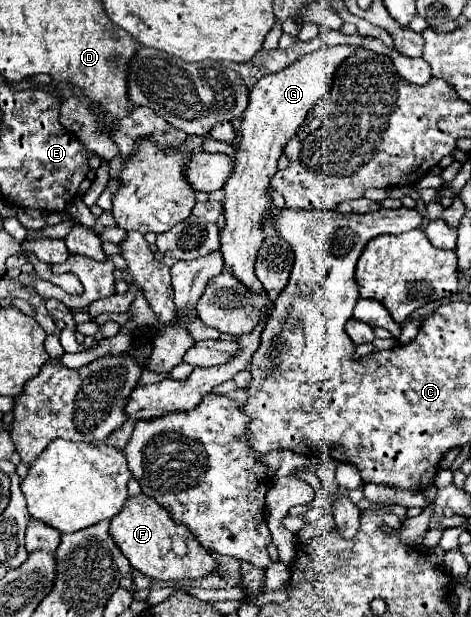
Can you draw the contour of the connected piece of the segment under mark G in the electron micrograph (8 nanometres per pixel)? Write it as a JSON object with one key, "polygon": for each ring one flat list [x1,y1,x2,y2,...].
{"polygon":[[330,46,322,48,318,52,302,56,292,66,268,74,260,78,254,88,250,90,250,102,242,114,242,126,236,130,236,144,224,144,214,138,206,138,204,150,216,152,216,154,228,154,234,160,234,170,228,178,228,182,222,186,224,190,224,218,226,226,220,232,222,240,222,256,224,266,232,274,236,274,238,280,242,280,248,290,262,294,264,288,260,286,260,280,254,274,254,262,256,252,264,240,262,226,264,220,272,214,272,198,270,198,270,178,278,172,276,162,282,156,282,150,290,138,296,136,296,130,304,124,304,118,308,110,326,96,328,84,336,72,336,68,342,64,344,58,354,54,354,46]]}

